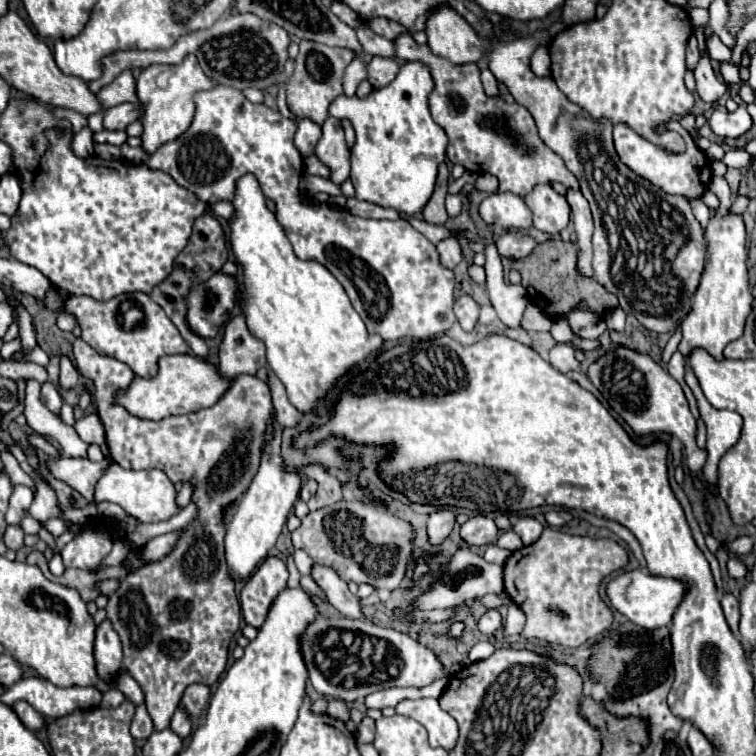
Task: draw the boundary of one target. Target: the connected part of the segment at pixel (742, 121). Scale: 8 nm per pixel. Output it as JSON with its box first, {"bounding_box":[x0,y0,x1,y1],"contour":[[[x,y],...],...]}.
{"bounding_box":[708,105,752,137],"contour":[[[740,105],[738,111],[728,113],[716,109],[708,119],[710,129],[720,137],[740,137],[752,127],[752,117],[748,113],[747,105]]]}

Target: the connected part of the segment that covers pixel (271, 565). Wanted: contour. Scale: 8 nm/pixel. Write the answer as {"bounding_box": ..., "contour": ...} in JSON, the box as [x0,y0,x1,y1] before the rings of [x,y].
{"bounding_box":[240,557,288,627],"contour":[[[266,557],[256,571],[248,577],[240,591],[240,605],[242,615],[248,625],[262,627],[270,601],[276,597],[278,591],[282,591],[288,583],[288,569],[286,563],[280,557]]]}

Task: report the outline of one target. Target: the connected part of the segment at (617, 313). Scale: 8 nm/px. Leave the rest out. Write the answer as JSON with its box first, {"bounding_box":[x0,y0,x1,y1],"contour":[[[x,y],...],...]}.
{"bounding_box":[606,307,625,331],"contour":[[[618,307],[612,310],[610,313],[611,314],[606,316],[606,323],[608,323],[608,331],[622,331],[622,329],[625,329],[625,311],[621,307]]]}

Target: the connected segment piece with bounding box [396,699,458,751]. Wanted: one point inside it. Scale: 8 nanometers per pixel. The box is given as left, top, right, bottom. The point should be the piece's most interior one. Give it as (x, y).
(442, 730)

